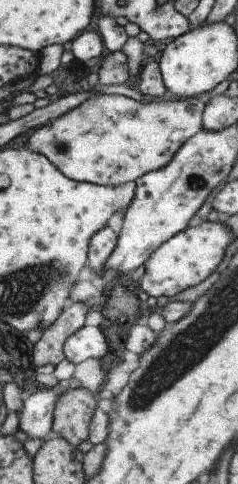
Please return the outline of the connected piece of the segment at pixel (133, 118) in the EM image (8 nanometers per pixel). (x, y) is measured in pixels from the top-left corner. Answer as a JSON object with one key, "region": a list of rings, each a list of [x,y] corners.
{"region":[[[96,93],[77,108],[66,112],[53,122],[39,127],[30,136],[27,146],[43,153],[61,172],[73,180],[87,181],[116,187],[136,182],[151,171],[166,167],[181,147],[204,128],[204,110],[209,98],[183,98],[183,100],[153,100],[141,102],[123,95]]]}

